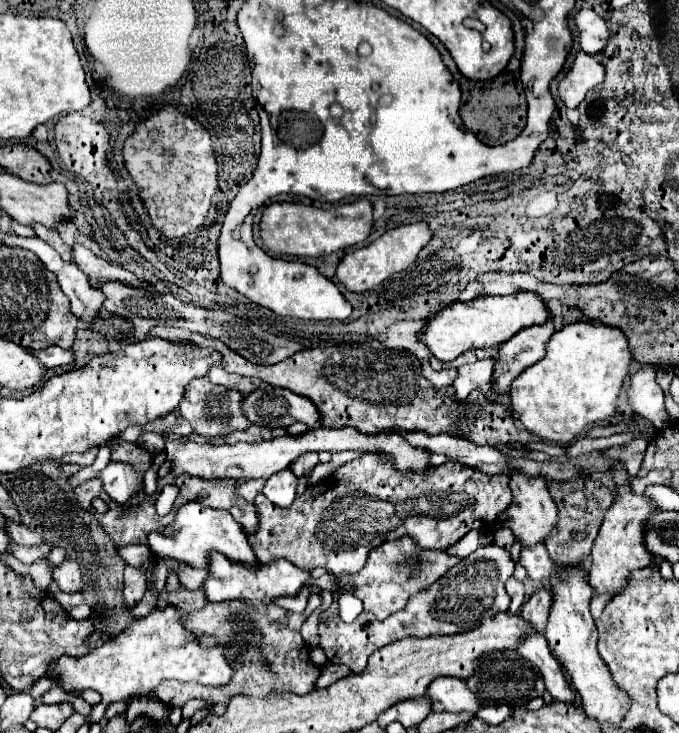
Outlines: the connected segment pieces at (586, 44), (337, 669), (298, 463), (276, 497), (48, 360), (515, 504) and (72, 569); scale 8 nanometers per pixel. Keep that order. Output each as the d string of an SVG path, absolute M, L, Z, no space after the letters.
M580 9L574 17L574 23L578 27L582 51L594 55L604 49L604 45L610 39L610 31L600 15L596 15L592 9Z
M328 663L328 665L324 665L324 673L318 677L318 683L316 683L316 687L320 689L320 687L326 687L326 685L332 685L332 683L336 683L338 679L342 679L342 677L348 677L348 675L352 675L352 671L350 671L348 667L344 667L344 665L334 665L334 663Z
M304 453L304 455L296 457L296 459L290 463L290 469L300 477L304 471L314 469L316 463L318 463L318 453Z
M290 469L278 471L276 475L272 475L262 493L276 505L276 507L290 507L292 501L296 499L296 475Z
M48 347L44 351L34 353L46 367L58 367L58 365L70 365L74 363L74 351L62 349L62 347Z
M514 469L510 473L510 489L512 489L512 503L508 505L508 511L504 511L504 515L500 515L500 519L496 523L512 529L512 533L522 541L522 545L536 545L542 543L550 531L554 529L554 525L558 523L558 511L556 511L556 503L552 503L552 497L548 495L548 487L546 487L546 479L542 475L538 477L530 477L518 469Z
M66 559L62 565L58 565L53 570L52 578L62 591L78 591L82 585L82 577L80 577L80 569L72 559Z

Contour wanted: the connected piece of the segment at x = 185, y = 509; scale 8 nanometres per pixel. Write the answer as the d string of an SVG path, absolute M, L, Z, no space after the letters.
M186 503L176 511L176 519L170 527L164 529L164 533L150 533L148 535L148 545L152 553L160 559L172 557L182 563L188 563L190 567L200 567L204 569L208 563L208 553L210 551L220 551L228 559L236 559L246 565L256 565L256 555L252 553L246 533L240 527L240 523L234 521L234 517L228 511L222 509L212 509L204 507L200 503Z

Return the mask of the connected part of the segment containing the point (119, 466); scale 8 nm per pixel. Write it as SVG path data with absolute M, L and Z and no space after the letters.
M110 461L106 469L98 473L98 479L102 481L102 487L110 495L110 499L120 505L124 505L142 489L142 475L128 463Z

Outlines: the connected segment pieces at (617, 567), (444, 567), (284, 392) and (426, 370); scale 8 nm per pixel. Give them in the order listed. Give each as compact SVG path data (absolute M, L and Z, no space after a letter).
M614 463L614 479L618 483L618 493L614 505L606 511L606 517L600 525L600 533L592 547L592 565L590 565L590 577L592 577L592 589L598 595L610 593L618 595L628 581L628 575L634 569L644 569L650 565L652 555L644 547L644 521L656 511L650 501L644 495L632 493L628 485L628 475L624 471L624 463Z
M404 537L396 543L384 543L376 549L372 549L368 555L368 561L360 573L342 575L342 577L336 577L336 581L362 599L364 611L372 611L376 615L376 609L380 609L378 617L386 617L386 609L402 609L404 599L410 599L420 589L424 589L430 583L434 583L436 579L440 579L458 561L460 561L458 557L448 555L444 551L420 549L412 539Z
M258 387L244 397L244 417L262 427L286 427L290 421L302 421L308 427L318 425L318 411L310 399L296 397L288 389Z
M422 359L420 363L422 363L422 375L424 375L432 385L436 385L436 389L448 387L448 385L456 379L456 369L434 370L428 359Z

